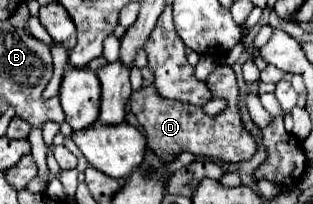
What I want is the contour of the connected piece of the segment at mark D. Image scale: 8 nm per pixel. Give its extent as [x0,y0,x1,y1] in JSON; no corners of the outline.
[131,66,255,164]

